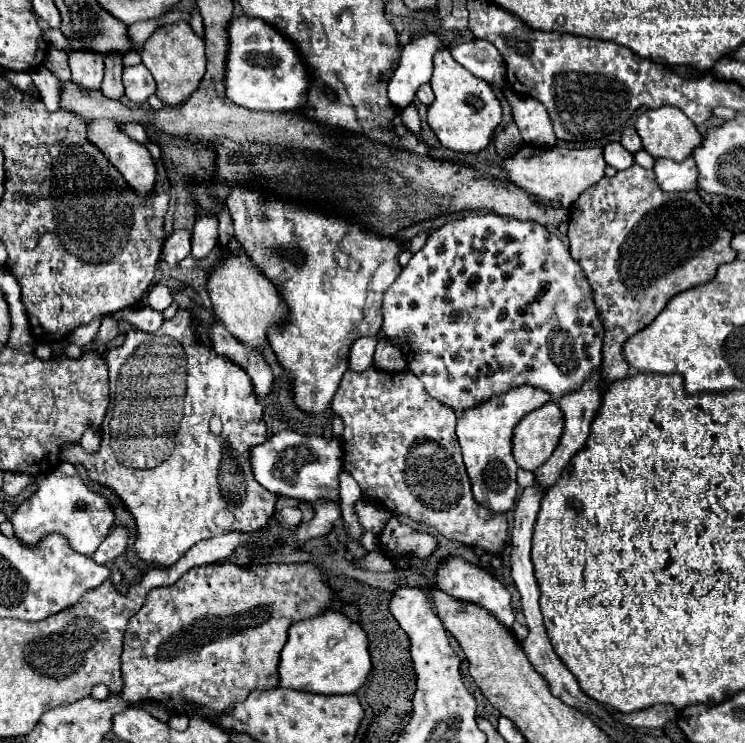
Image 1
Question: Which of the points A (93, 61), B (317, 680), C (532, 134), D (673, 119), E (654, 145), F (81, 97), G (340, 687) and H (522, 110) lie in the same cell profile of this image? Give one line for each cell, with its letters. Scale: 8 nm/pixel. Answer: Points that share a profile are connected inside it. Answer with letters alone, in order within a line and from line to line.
A
B G
C H
D E
F

